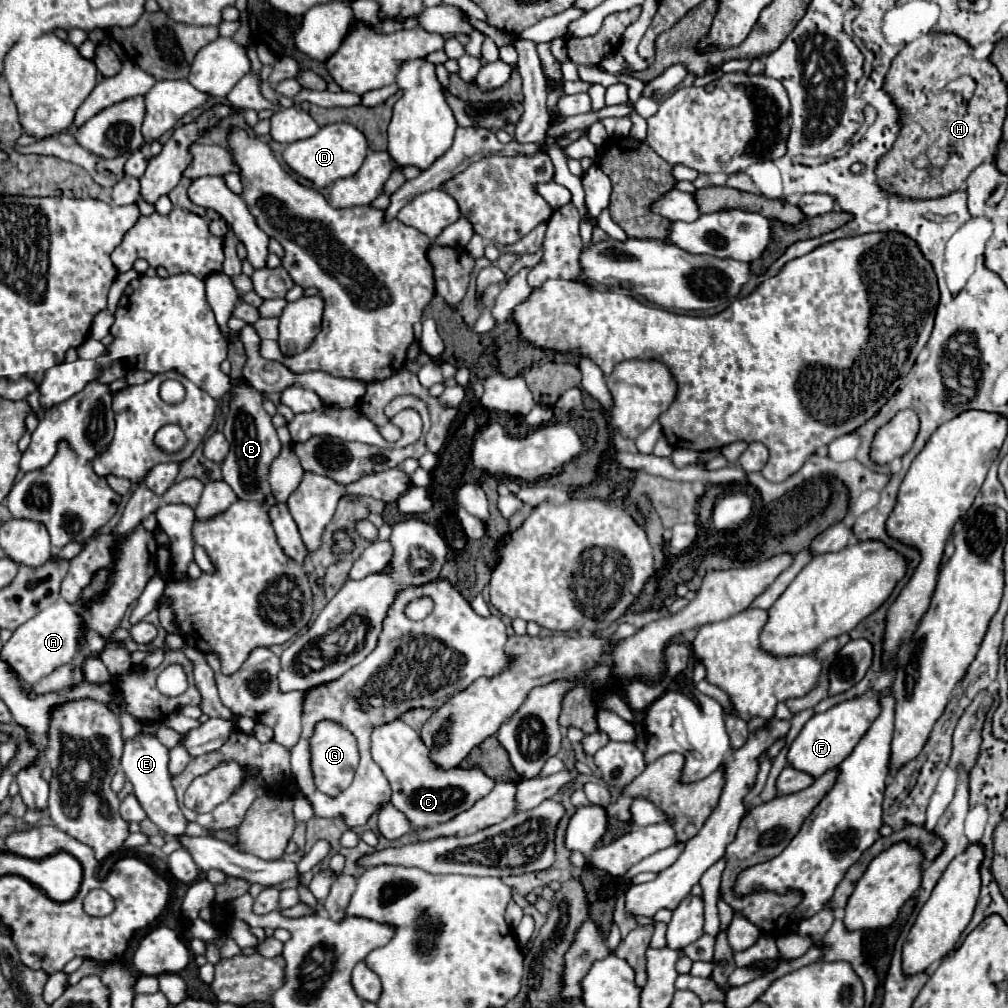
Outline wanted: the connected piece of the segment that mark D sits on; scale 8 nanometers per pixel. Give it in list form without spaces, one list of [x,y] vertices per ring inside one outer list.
[[[334,123],[322,127],[314,137],[290,143],[282,153],[282,159],[292,171],[310,179],[316,187],[328,187],[336,179],[352,177],[360,169],[366,155],[368,155],[368,145],[362,131],[358,131],[350,123]]]

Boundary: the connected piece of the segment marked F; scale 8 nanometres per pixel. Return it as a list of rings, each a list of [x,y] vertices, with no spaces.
[[[872,691],[868,697],[854,697],[848,701],[842,701],[838,705],[834,705],[832,709],[814,715],[804,725],[804,729],[800,731],[796,741],[792,743],[792,747],[788,751],[788,763],[794,769],[804,771],[804,773],[812,775],[814,779],[818,779],[828,769],[838,767],[852,753],[856,743],[862,739],[862,735],[868,731],[868,727],[872,725],[872,721],[878,715],[880,715],[880,693],[878,691]]]

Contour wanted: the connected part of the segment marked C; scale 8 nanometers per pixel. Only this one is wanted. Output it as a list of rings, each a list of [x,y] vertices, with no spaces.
[[[402,719],[374,729],[372,759],[380,765],[380,769],[384,771],[392,785],[390,801],[394,803],[396,809],[406,813],[414,827],[442,825],[450,821],[458,813],[470,809],[474,801],[486,797],[486,793],[490,793],[490,789],[494,789],[496,785],[496,781],[488,777],[480,767],[442,769],[440,765],[434,765],[434,761],[430,759],[430,751],[426,749],[422,739]]]

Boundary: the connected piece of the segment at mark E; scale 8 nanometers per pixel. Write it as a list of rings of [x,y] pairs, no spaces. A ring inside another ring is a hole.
[[[140,733],[134,741],[128,741],[124,745],[124,755],[122,755],[122,771],[124,775],[132,781],[134,785],[134,795],[140,801],[142,809],[146,811],[148,819],[152,819],[160,831],[166,837],[180,837],[186,831],[186,817],[182,815],[176,793],[172,787],[172,777],[168,773],[168,759],[170,759],[170,749],[158,743],[154,735]]]

